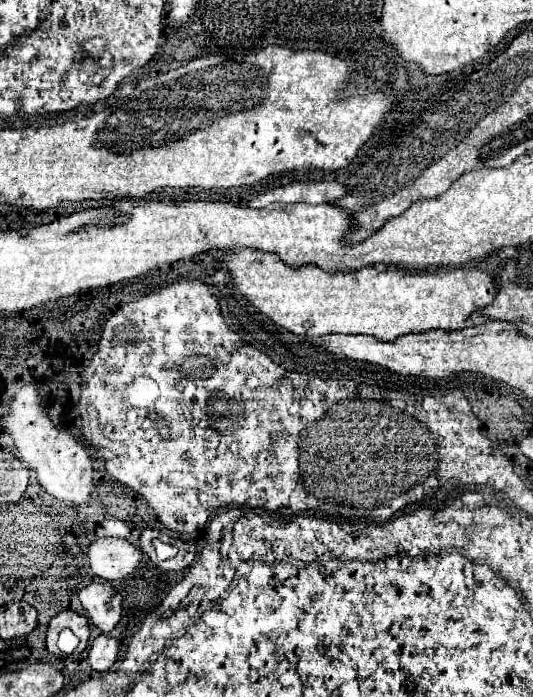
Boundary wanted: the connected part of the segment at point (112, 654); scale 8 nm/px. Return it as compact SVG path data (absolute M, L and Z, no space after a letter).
M97 635L89 647L89 663L93 671L109 671L119 653L119 641L109 635Z

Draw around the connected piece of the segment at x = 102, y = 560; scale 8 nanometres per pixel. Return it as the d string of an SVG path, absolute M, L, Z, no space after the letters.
M97 537L87 547L87 561L97 577L115 581L129 575L139 565L141 551L125 539Z

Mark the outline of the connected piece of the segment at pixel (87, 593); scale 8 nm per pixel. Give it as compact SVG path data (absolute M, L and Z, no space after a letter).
M89 583L79 591L79 601L101 633L109 633L121 619L121 595L109 583Z

